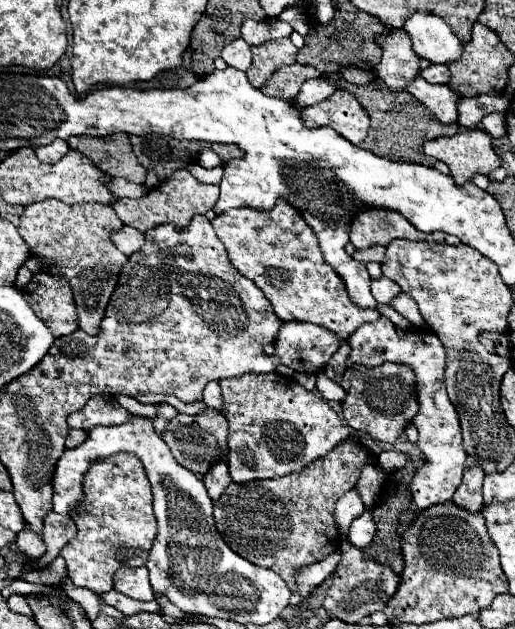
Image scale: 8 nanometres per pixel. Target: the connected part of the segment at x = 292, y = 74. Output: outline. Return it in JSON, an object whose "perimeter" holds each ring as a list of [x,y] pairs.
{"perimeter":[[[285,65],[277,73],[273,73],[271,79],[267,79],[267,83],[261,87],[261,93],[279,99],[293,99],[299,93],[301,85],[307,79],[315,77],[321,77],[321,73],[313,65]]]}

